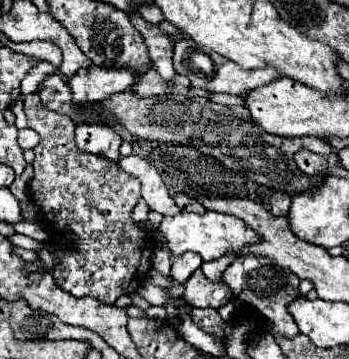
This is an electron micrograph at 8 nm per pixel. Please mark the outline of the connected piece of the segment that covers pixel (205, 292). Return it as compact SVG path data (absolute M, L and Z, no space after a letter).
M197 269L187 281L185 281L185 293L183 293L185 301L191 305L191 307L213 307L213 309L219 309L223 305L227 305L231 299L233 299L233 293L231 289L217 281L209 281L201 269Z

